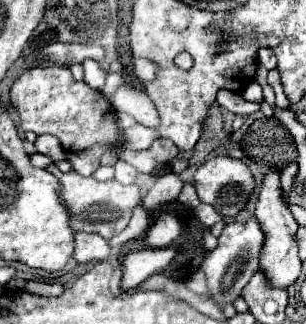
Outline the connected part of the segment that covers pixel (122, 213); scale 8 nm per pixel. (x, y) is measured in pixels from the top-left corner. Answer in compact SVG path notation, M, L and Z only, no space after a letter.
M55 165L48 166L47 171L56 175L62 183L62 201L66 201L66 205L70 207L70 227L74 231L98 233L104 239L112 239L128 225L134 207L142 203L142 191L138 185L122 185L114 179L102 183L94 177L84 177L74 171L62 175Z

